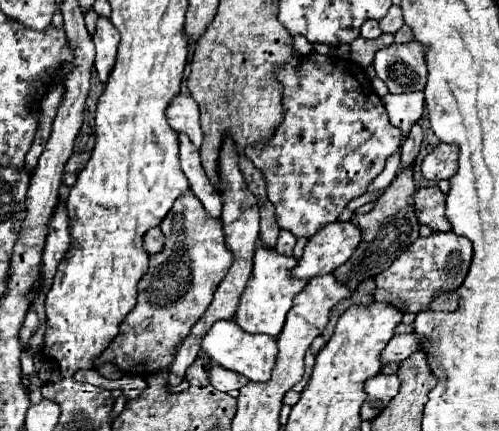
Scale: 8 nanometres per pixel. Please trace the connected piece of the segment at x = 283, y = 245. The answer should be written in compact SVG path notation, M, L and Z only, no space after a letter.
M281 230L275 250L277 250L279 254L287 254L287 256L291 256L291 254L293 254L293 246L295 246L295 242L297 242L297 238L295 238L291 232Z

